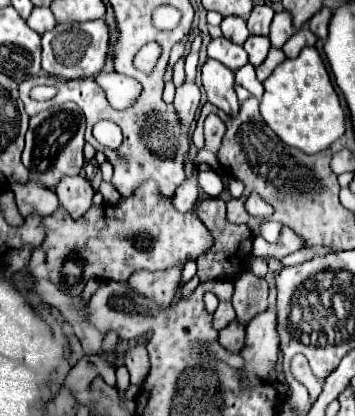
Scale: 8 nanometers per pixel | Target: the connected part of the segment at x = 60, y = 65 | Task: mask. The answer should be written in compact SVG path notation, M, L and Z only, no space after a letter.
M104 19L86 23L58 23L42 35L42 69L62 79L96 77L108 55L108 27Z

